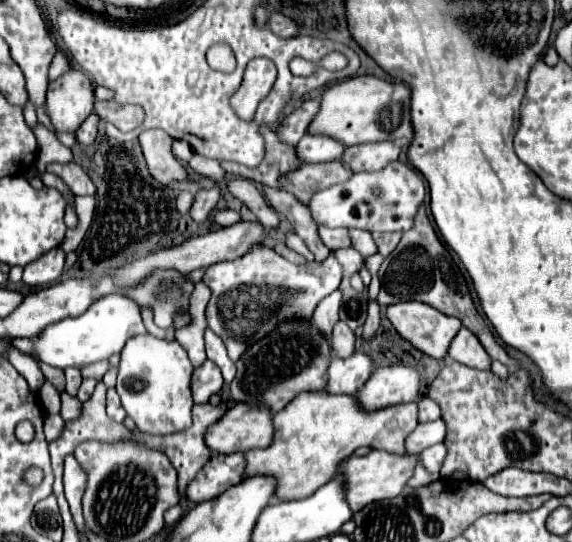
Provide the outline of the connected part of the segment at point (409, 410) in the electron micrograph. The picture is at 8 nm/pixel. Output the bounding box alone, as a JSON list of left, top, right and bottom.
[243,392,417,502]

